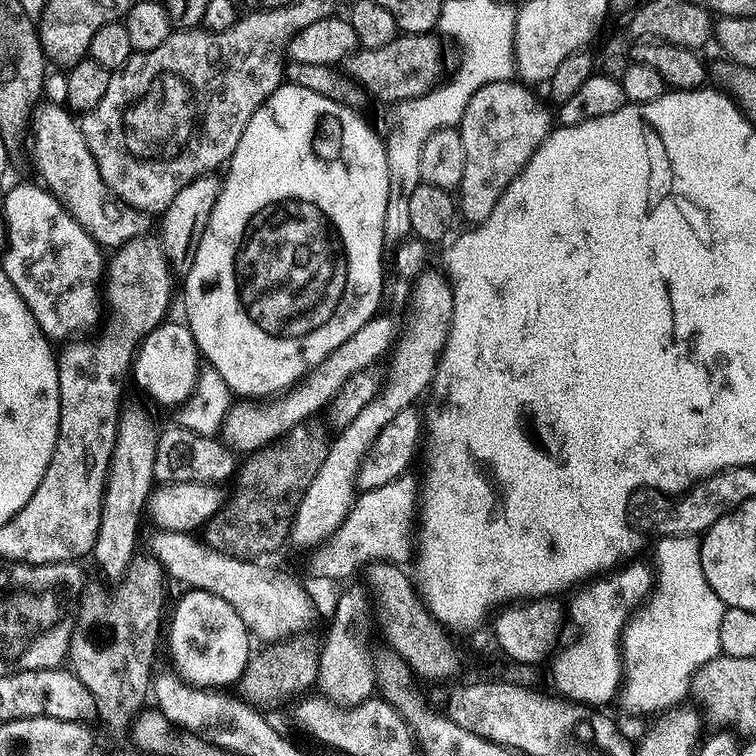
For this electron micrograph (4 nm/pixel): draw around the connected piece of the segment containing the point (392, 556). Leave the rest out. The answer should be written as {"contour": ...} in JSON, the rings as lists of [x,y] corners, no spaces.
{"contour":[[[412,474],[378,486],[378,490],[360,492],[339,531],[323,544],[315,545],[308,556],[308,572],[316,580],[344,580],[361,571],[366,563],[388,560],[407,565],[414,542],[414,517],[418,512],[418,480]]]}

